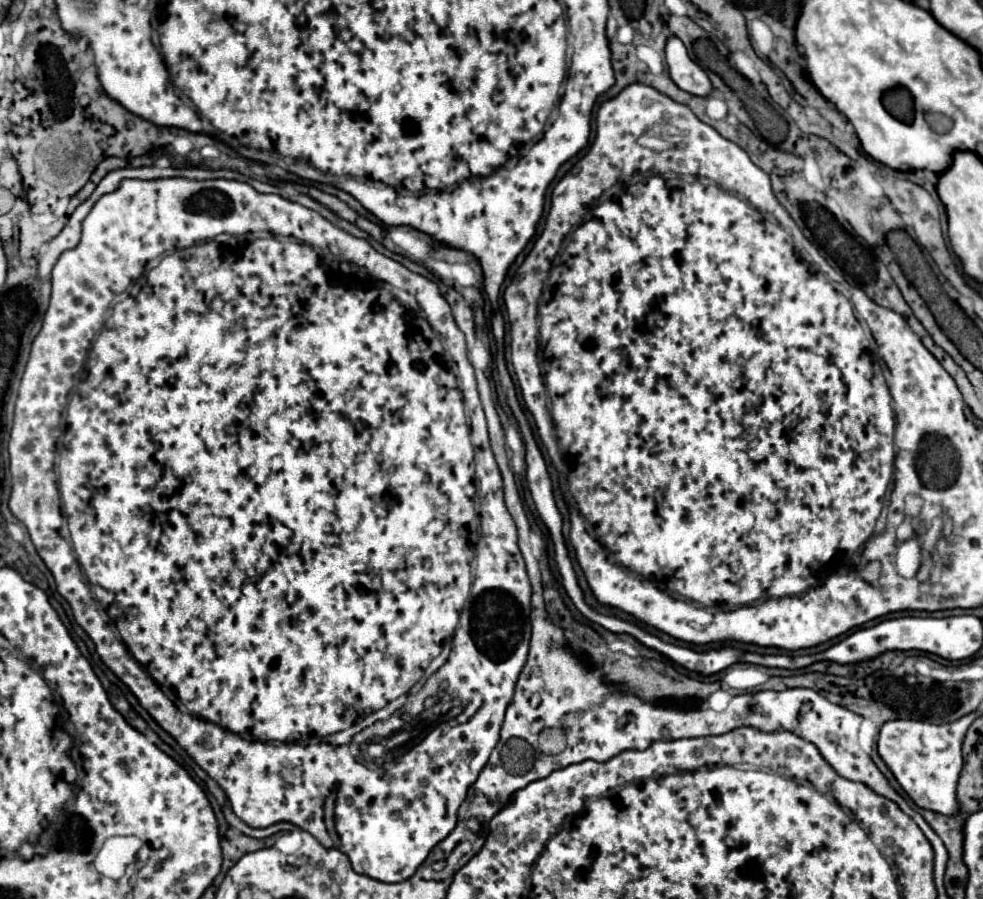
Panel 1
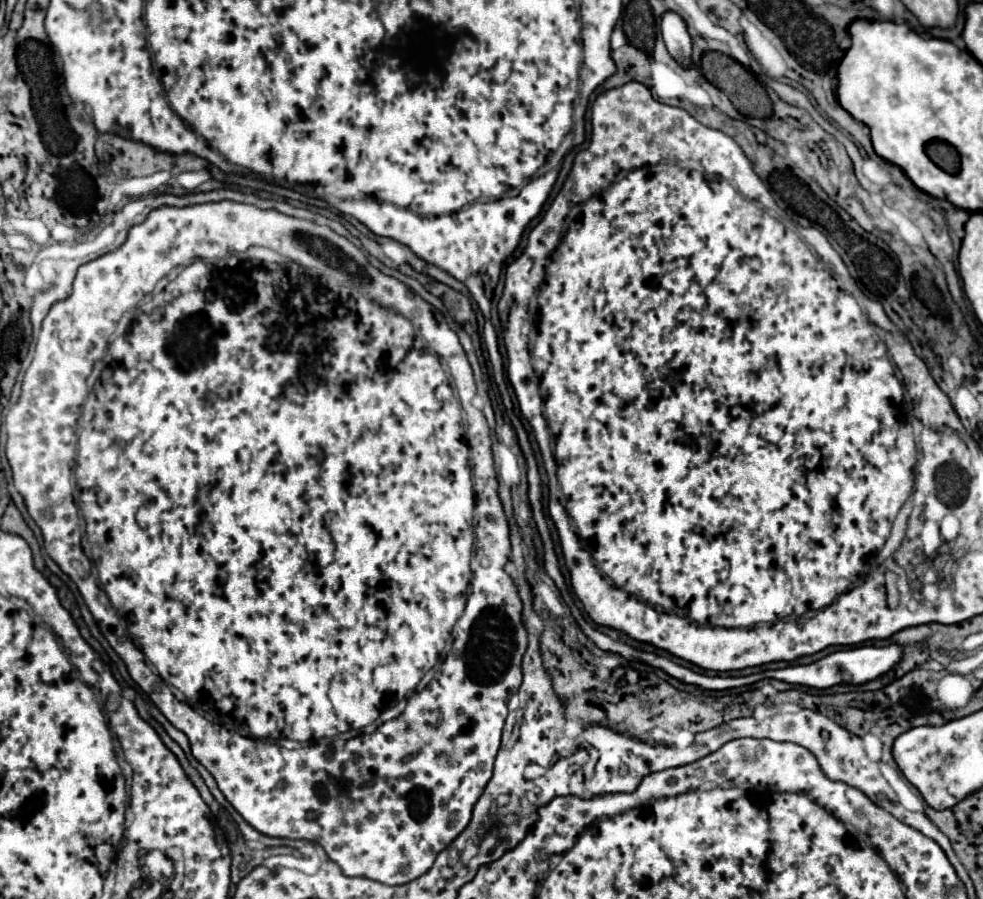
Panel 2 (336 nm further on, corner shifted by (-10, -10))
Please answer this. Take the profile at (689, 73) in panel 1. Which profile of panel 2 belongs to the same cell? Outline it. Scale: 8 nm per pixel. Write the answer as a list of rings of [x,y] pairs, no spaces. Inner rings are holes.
[[[667,11],[661,21],[661,33],[671,57],[679,65],[689,67],[691,65],[691,37],[687,33],[685,21],[677,13]]]

